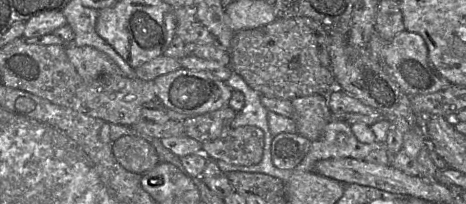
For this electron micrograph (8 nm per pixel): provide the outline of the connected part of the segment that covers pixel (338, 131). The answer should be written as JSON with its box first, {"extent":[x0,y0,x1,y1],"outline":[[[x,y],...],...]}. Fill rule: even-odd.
{"extent":[294,119,383,171],"outline":[[[331,119],[331,124],[324,132],[324,136],[311,142],[311,147],[305,158],[294,171],[307,169],[313,171],[317,161],[331,158],[354,158],[364,160],[373,150],[383,147],[377,141],[362,143],[356,137],[346,122]]]}

